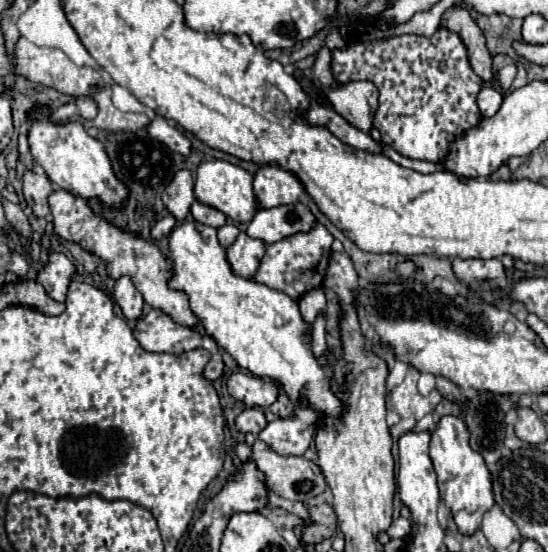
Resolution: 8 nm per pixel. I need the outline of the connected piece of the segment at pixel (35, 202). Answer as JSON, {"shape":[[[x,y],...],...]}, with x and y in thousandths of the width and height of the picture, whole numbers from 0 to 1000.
{"shape":[[[51,308],[40,322],[44,330],[44,359],[47,370],[58,377],[66,391],[88,391],[91,373],[88,373],[88,355],[99,348],[99,337],[84,315],[66,315]]]}

